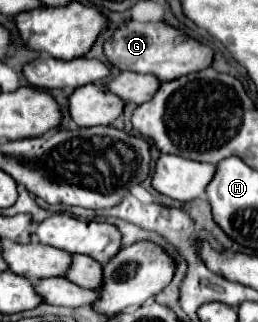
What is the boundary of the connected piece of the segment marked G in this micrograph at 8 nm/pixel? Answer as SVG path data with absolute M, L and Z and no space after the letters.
M129 21L121 25L113 37L105 43L107 59L121 71L135 71L135 73L153 73L161 81L173 81L187 73L197 73L213 63L213 49L201 45L199 41L187 37L183 31L165 25L165 23L139 23Z

